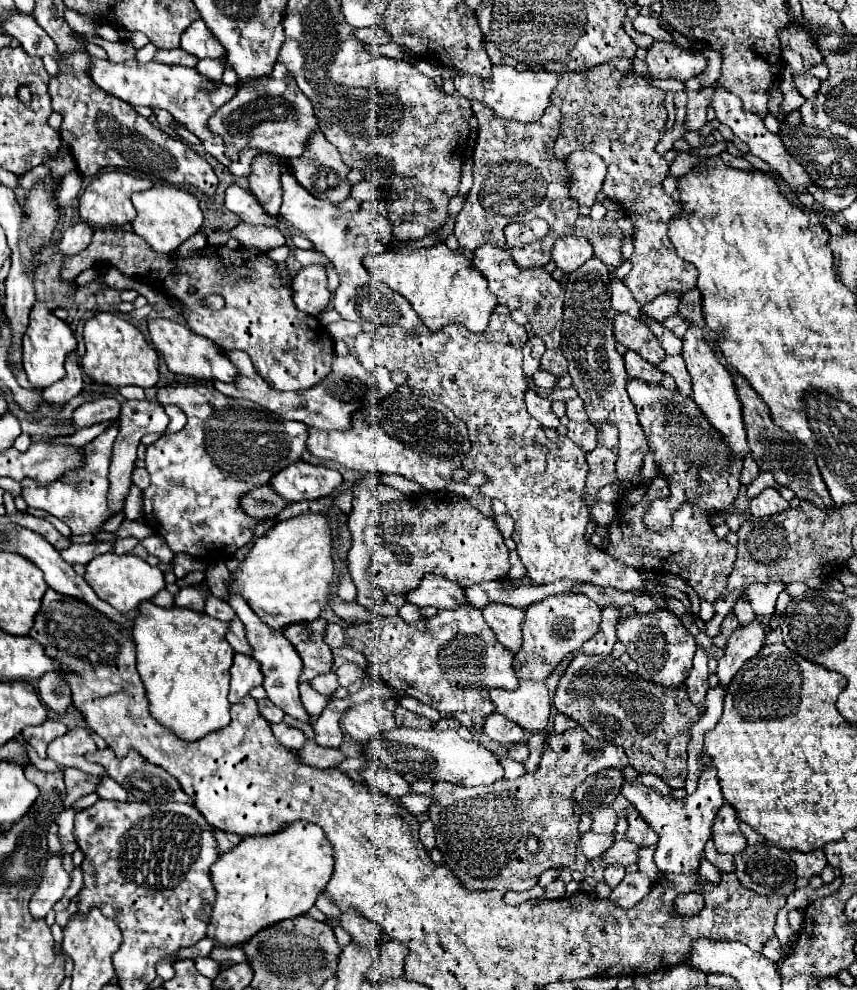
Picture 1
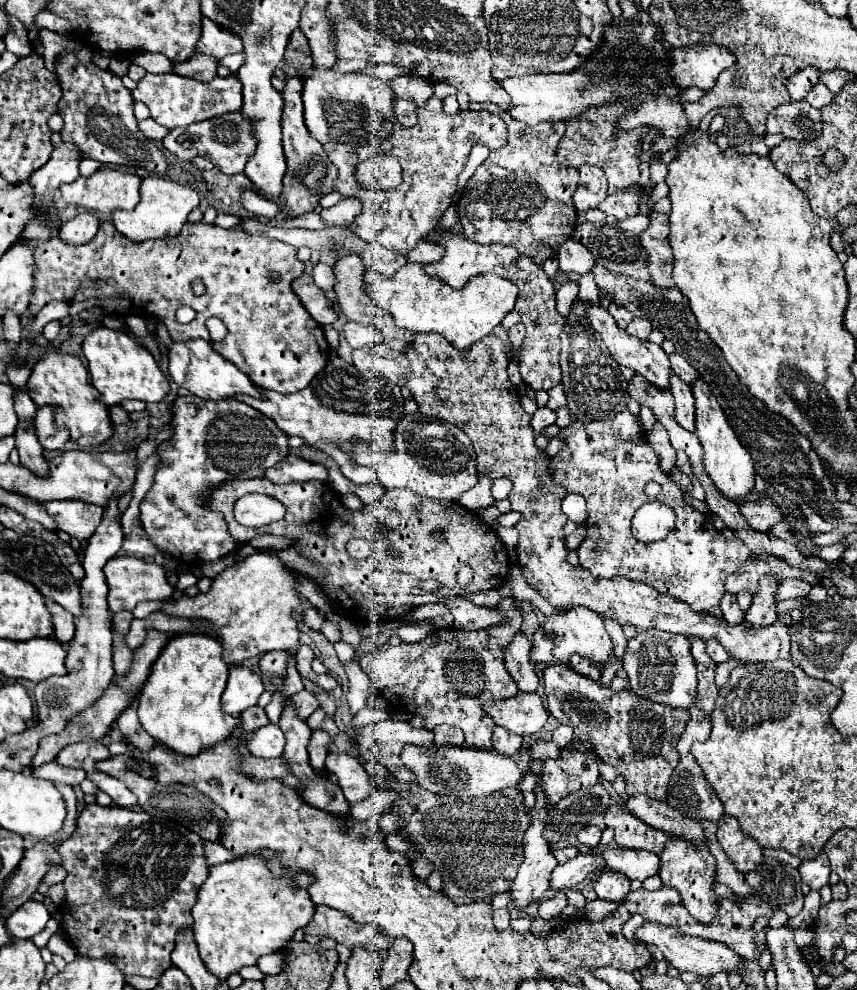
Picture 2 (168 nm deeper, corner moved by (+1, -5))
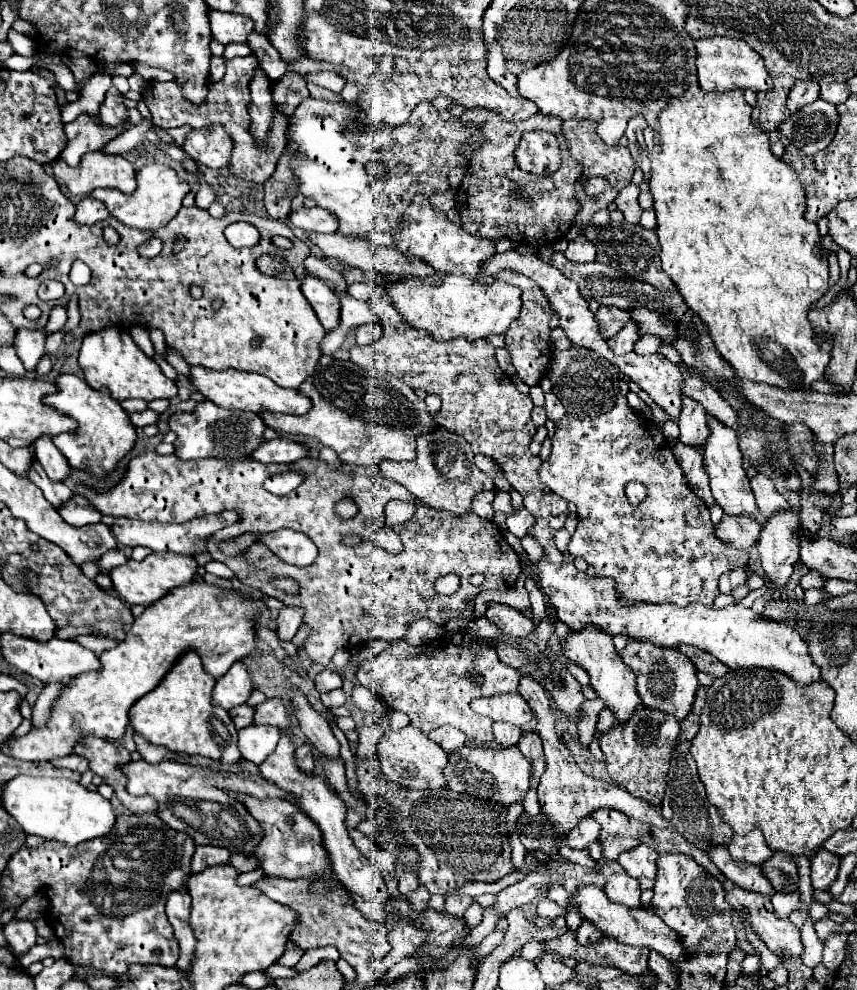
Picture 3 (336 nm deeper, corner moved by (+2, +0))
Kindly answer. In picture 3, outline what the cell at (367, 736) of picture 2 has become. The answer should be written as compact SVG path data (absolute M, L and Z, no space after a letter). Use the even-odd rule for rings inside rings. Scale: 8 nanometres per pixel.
M408 725L400 731L386 731L380 741L378 741L378 757L380 757L380 765L382 765L382 773L406 787L406 789L440 789L446 785L446 779L442 775L442 769L448 761L446 751L428 739L426 733L422 733L420 729Z

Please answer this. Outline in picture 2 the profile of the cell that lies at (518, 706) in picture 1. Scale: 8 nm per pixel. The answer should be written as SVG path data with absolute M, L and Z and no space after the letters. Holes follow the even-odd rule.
M519 692L517 696L507 700L485 702L483 710L493 718L497 726L519 736L537 734L547 722L547 712L539 694Z

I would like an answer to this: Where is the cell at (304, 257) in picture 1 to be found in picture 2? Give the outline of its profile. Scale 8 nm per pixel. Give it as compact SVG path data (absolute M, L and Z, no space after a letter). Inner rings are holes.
M323 262L315 264L313 268L313 280L315 284L321 288L321 290L329 290L335 286L335 276L333 276L333 270L329 266L325 266Z

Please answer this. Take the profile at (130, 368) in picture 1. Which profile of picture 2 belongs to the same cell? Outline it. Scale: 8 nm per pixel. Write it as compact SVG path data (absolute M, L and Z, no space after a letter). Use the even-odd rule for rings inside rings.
M97 328L83 340L83 354L87 358L87 370L91 384L99 390L99 400L107 406L121 404L123 400L143 400L143 402L161 402L169 394L169 380L159 370L153 356L145 346L131 340L121 330Z

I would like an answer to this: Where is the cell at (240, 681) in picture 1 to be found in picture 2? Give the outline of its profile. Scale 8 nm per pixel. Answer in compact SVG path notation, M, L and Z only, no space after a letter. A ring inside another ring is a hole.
M231 666L227 688L221 696L223 712L231 716L239 716L243 710L257 704L259 696L263 694L261 676L247 666Z

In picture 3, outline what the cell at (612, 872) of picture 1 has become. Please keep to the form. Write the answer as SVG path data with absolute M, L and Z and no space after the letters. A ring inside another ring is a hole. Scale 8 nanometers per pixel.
M614 873L608 877L602 891L610 897L614 903L622 905L640 905L640 885L636 879L632 879L626 873Z

